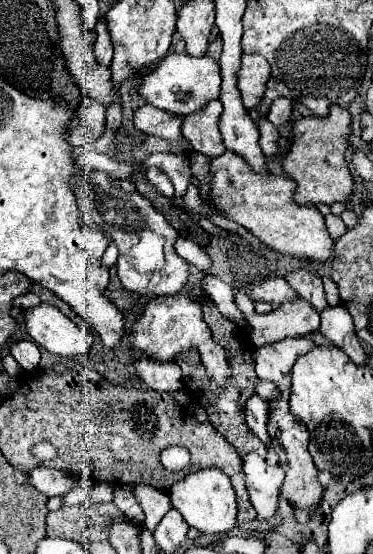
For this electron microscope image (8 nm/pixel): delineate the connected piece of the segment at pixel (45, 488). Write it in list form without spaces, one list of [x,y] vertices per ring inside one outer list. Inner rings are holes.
[[[37,466],[35,470],[31,470],[29,480],[45,496],[65,494],[75,486],[75,476],[73,474],[61,472],[61,470],[55,468],[45,468],[45,466]]]

